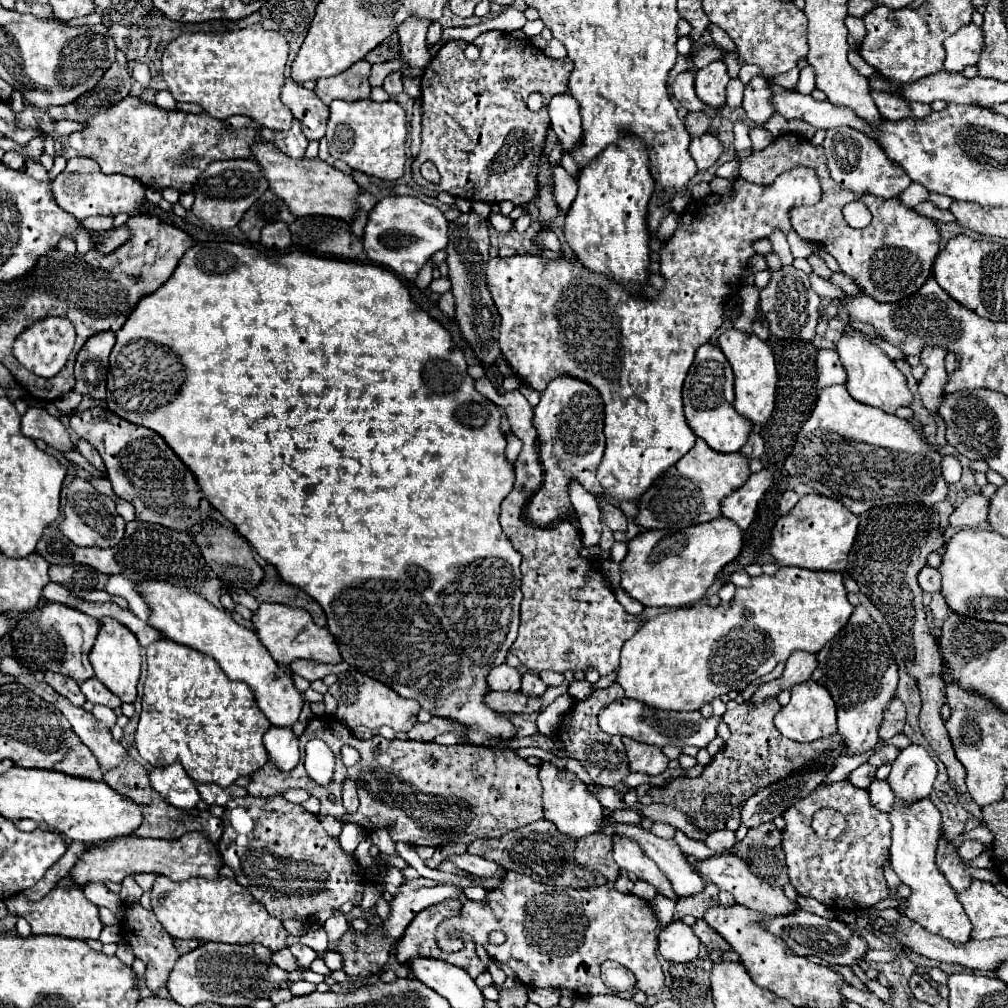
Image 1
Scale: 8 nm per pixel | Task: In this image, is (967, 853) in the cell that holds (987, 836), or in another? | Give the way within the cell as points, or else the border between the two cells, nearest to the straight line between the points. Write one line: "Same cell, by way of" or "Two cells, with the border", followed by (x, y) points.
Two cells, with the border (958, 849), (960, 848), (960, 843), (962, 843), (962, 841), (966, 841), (966, 839), (970, 839), (971, 841), (980, 841), (985, 846)

